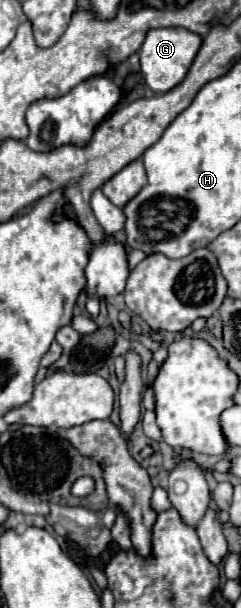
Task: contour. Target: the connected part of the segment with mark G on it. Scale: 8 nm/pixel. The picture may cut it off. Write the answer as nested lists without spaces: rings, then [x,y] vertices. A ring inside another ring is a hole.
[[[185,27],[151,29],[139,49],[141,73],[145,77],[145,83],[157,93],[167,93],[173,87],[177,87],[185,79],[185,75],[193,63],[193,57],[197,55],[197,49],[201,47],[201,41],[203,41],[201,35],[197,35]]]

